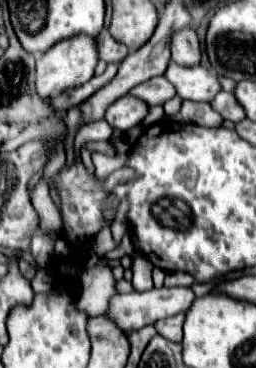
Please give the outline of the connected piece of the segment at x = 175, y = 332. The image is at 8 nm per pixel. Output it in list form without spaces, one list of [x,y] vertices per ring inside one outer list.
[[[177,313],[173,317],[167,317],[167,319],[159,321],[159,323],[155,323],[155,327],[157,327],[159,335],[163,335],[163,337],[167,337],[171,341],[181,341],[183,321],[185,321],[185,313]]]

